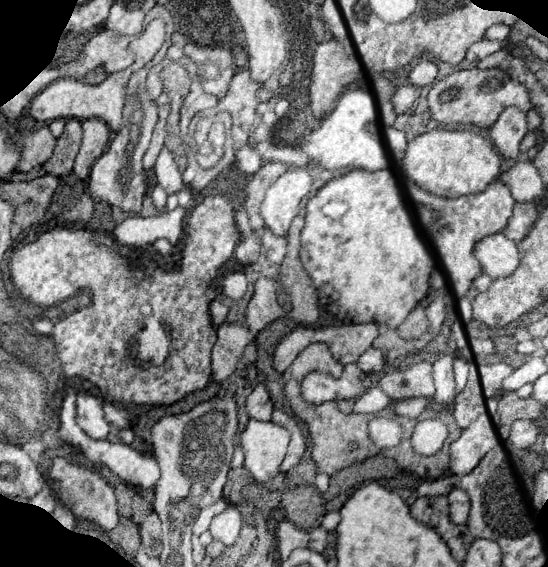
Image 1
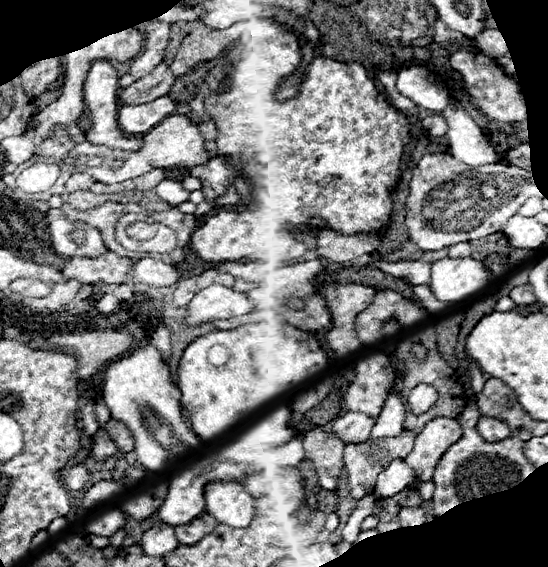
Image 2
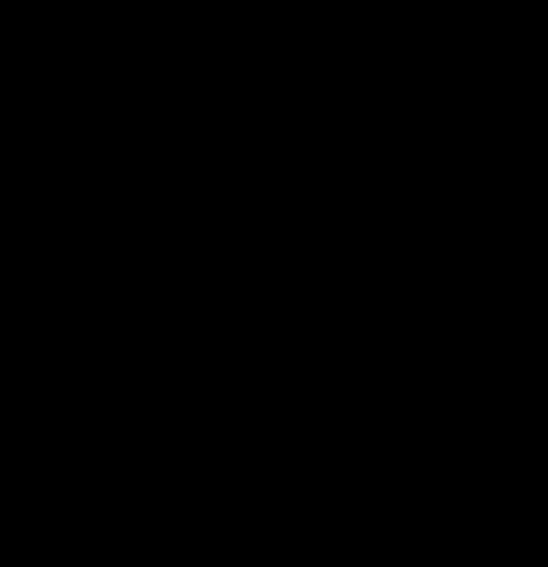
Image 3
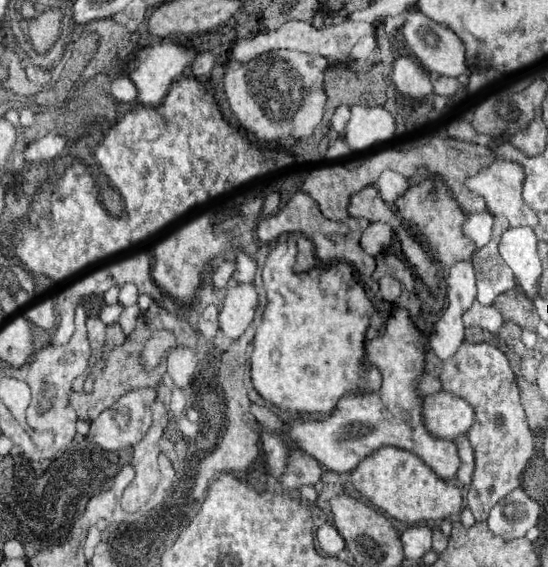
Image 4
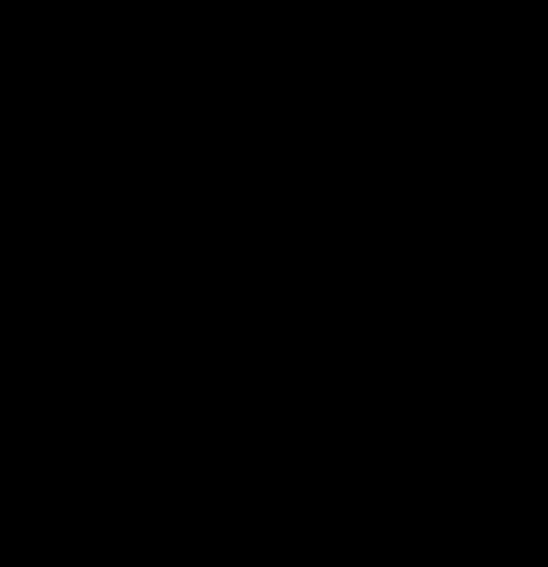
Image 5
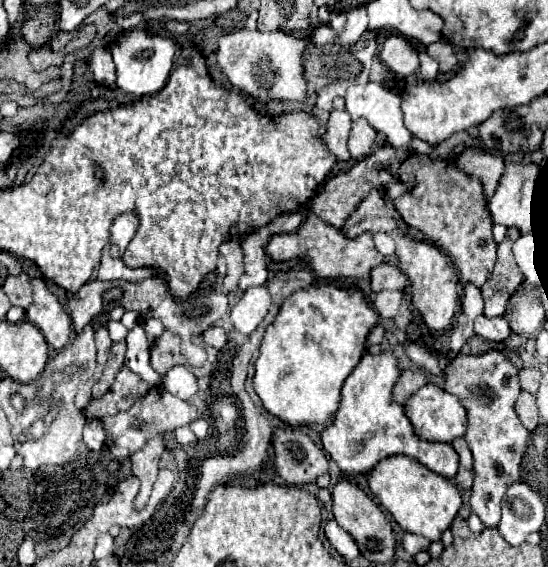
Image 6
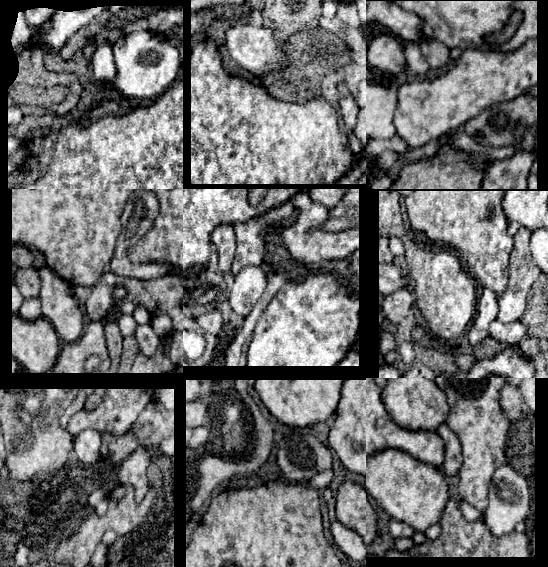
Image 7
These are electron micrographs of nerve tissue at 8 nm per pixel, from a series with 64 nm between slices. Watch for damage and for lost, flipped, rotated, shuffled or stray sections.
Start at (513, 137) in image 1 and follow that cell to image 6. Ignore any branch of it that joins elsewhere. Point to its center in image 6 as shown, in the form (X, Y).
(414, 543)

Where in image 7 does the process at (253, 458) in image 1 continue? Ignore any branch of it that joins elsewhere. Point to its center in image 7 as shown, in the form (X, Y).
(373, 105)

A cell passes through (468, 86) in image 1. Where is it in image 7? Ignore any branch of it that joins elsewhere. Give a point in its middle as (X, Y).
(356, 508)

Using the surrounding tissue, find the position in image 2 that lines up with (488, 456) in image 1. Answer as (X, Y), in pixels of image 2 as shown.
(441, 459)

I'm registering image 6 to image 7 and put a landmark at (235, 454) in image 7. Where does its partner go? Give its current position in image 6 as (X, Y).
(232, 452)

